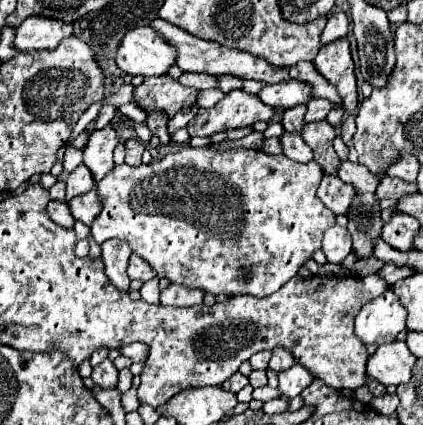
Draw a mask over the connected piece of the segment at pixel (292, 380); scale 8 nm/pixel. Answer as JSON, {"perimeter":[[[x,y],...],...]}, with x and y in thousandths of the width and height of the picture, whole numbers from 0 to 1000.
{"perimeter":[[[697,856],[683,871],[660,875],[660,918],[678,932],[678,936],[697,936],[702,927],[712,927],[730,904],[740,899],[740,885],[712,861]]]}

